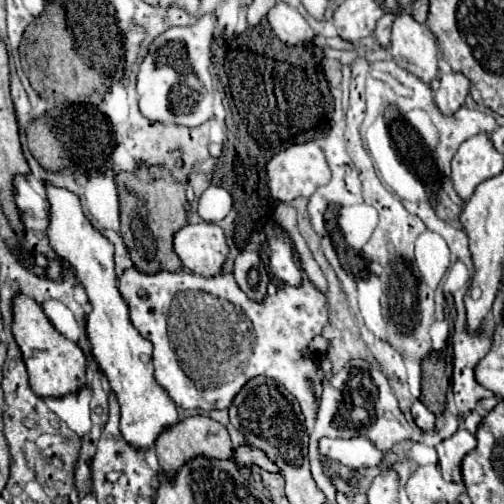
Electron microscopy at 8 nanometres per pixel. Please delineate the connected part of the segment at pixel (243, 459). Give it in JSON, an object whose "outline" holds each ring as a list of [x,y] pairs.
{"outline":[[[240,447],[240,449],[236,451],[236,463],[238,463],[240,467],[246,467],[248,463],[254,463],[254,465],[258,465],[258,467],[264,469],[264,471],[280,473],[280,467],[276,467],[262,451],[252,449],[252,447]]]}

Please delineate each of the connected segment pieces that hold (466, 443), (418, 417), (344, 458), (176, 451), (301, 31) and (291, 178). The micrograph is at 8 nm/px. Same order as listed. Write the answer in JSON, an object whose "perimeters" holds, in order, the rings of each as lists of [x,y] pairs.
{"perimeters":[[[[458,429],[450,439],[444,439],[440,445],[436,445],[438,459],[440,459],[440,471],[446,481],[462,483],[462,471],[460,463],[468,451],[476,447],[476,437],[470,435],[466,429]]],[[[416,401],[416,403],[414,403],[412,415],[414,415],[414,421],[416,421],[416,425],[418,425],[420,429],[424,429],[424,431],[434,429],[436,417],[434,417],[432,411],[428,411],[428,407],[426,407],[422,401]]],[[[368,437],[352,439],[322,439],[320,453],[340,461],[346,467],[374,467],[380,465],[383,453],[372,445]]],[[[188,417],[180,421],[178,425],[172,425],[168,431],[164,431],[158,441],[156,441],[156,455],[158,455],[158,465],[160,473],[166,477],[174,477],[176,471],[194,457],[208,457],[208,459],[230,459],[232,457],[232,441],[224,425],[210,417]]],[[[278,1],[266,17],[278,39],[290,47],[300,47],[314,39],[314,31],[306,23],[306,19],[294,7],[282,1]]],[[[308,141],[302,145],[290,145],[288,149],[280,151],[266,167],[268,171],[268,187],[274,201],[292,201],[296,197],[310,197],[318,187],[330,181],[330,167],[324,157],[324,151],[318,147],[316,141]]]]}

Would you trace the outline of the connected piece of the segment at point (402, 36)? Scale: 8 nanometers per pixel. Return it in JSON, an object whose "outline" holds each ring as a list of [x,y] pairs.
{"outline":[[[408,11],[400,13],[400,17],[392,25],[392,41],[390,41],[392,59],[424,83],[432,83],[438,79],[438,47],[424,25],[416,23]]]}

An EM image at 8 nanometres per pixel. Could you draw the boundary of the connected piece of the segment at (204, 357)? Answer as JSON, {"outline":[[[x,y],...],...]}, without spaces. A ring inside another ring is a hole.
{"outline":[[[130,267],[120,277],[120,293],[128,305],[130,323],[136,327],[144,339],[154,345],[154,371],[156,381],[170,393],[172,401],[182,409],[228,409],[236,391],[248,383],[252,377],[268,377],[282,383],[300,403],[302,413],[306,415],[306,427],[312,427],[316,421],[316,403],[314,403],[314,377],[316,377],[316,353],[310,353],[308,343],[322,333],[324,323],[328,321],[326,295],[320,293],[310,279],[300,287],[284,285],[274,297],[266,295],[264,303],[254,303],[246,297],[244,291],[234,281],[232,273],[222,273],[216,277],[192,275],[188,271],[160,271],[156,275],[140,273]]]}

